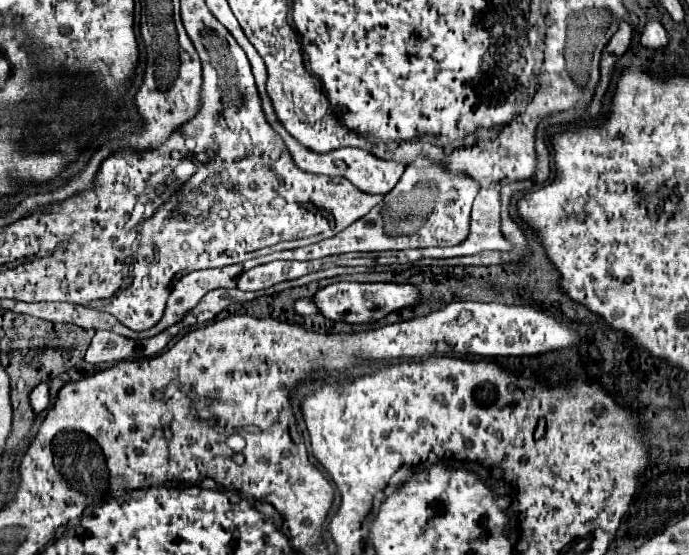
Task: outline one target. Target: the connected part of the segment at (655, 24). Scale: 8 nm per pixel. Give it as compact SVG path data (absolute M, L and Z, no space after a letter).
M649 21L643 35L641 35L641 45L651 49L651 51L663 51L669 43L669 37L667 37L667 31L663 29L663 25L659 21Z

